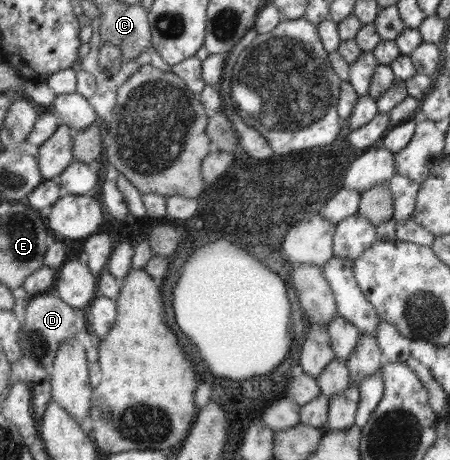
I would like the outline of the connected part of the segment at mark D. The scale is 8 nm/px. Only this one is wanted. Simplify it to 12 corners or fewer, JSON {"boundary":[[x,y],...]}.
{"boundary":[[54,292],[28,297],[22,355],[52,369],[59,344],[84,337],[86,309]]}

